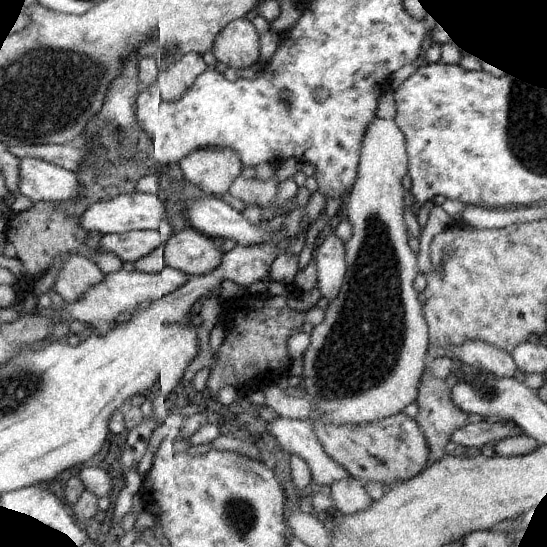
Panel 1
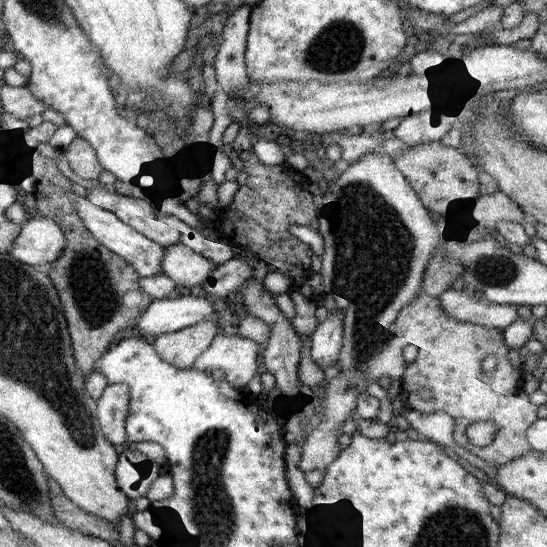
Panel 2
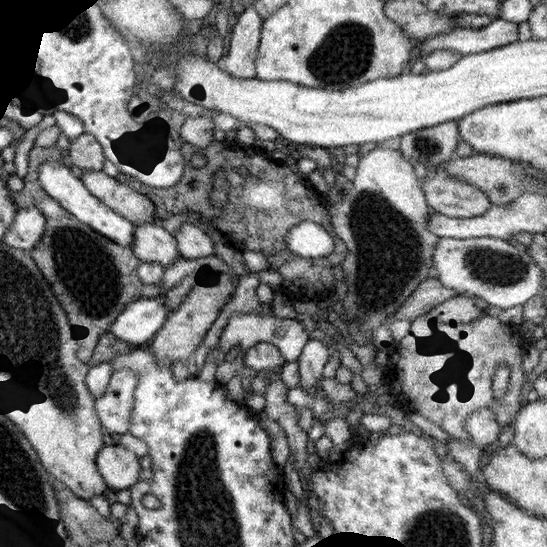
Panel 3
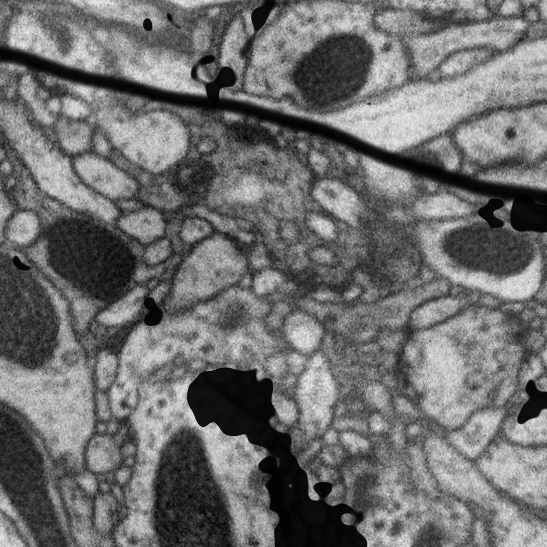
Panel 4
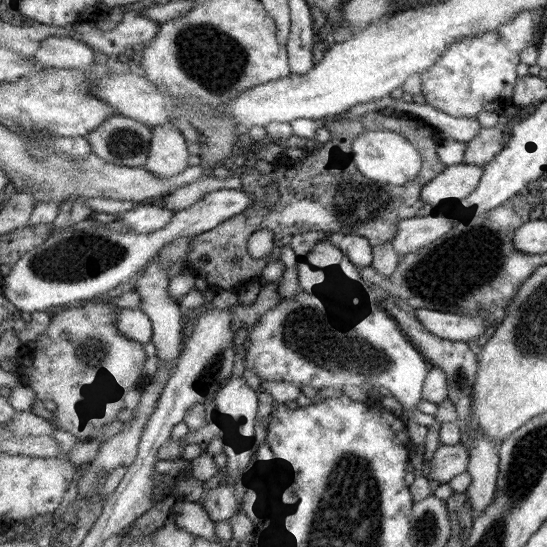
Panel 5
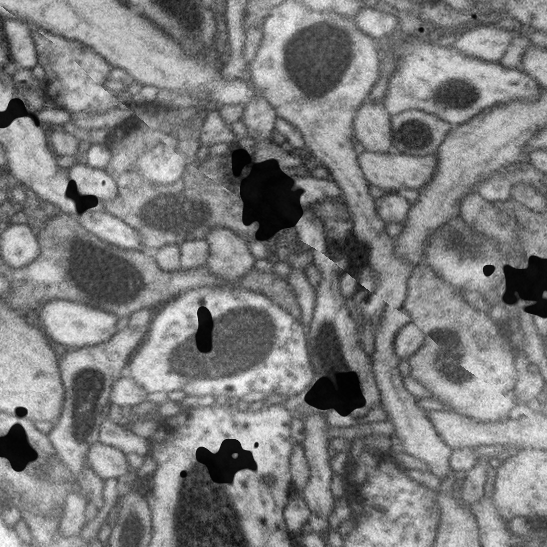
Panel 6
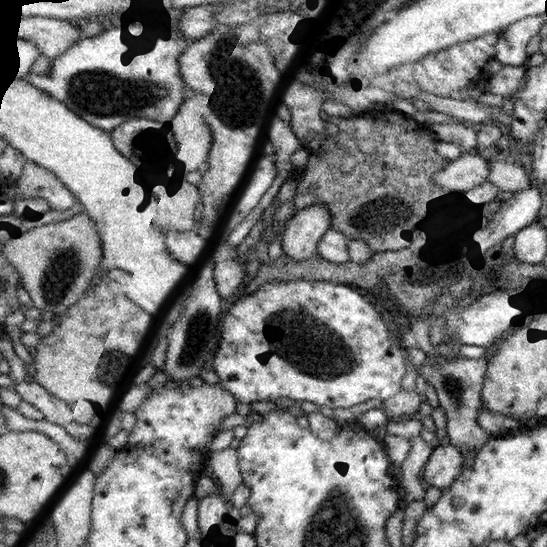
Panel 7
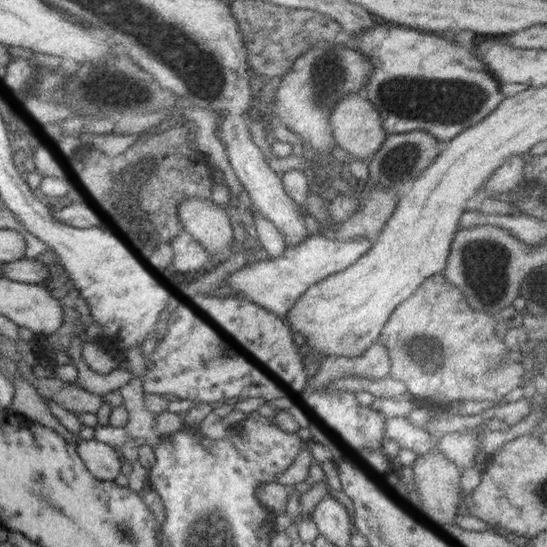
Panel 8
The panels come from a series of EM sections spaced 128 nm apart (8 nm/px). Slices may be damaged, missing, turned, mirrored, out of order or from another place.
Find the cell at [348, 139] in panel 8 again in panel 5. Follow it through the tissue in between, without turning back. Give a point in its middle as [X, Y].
[168, 156]

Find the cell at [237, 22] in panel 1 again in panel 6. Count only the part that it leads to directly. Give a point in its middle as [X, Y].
[108, 463]

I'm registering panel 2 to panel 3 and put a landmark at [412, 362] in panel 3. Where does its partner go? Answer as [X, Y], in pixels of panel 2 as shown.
[426, 373]

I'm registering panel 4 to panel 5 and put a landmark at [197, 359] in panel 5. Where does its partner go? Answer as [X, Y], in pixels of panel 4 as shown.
[360, 353]

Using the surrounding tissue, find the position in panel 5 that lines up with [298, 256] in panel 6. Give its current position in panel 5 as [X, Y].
[259, 253]

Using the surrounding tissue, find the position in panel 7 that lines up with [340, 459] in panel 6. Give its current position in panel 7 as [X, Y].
[193, 453]

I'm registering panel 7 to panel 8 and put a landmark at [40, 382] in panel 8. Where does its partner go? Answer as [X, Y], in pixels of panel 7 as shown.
[497, 391]

